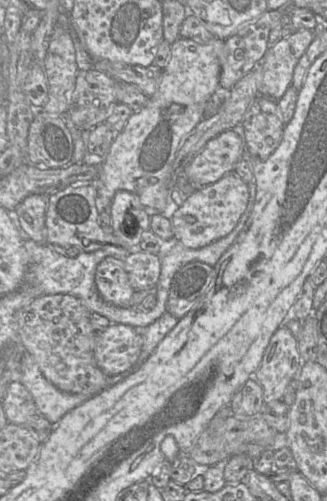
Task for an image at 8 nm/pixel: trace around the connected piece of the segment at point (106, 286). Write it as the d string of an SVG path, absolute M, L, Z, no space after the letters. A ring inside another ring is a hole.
M115 257L104 258L95 272L95 285L102 299L116 307L130 307L135 290L131 287L124 261Z

